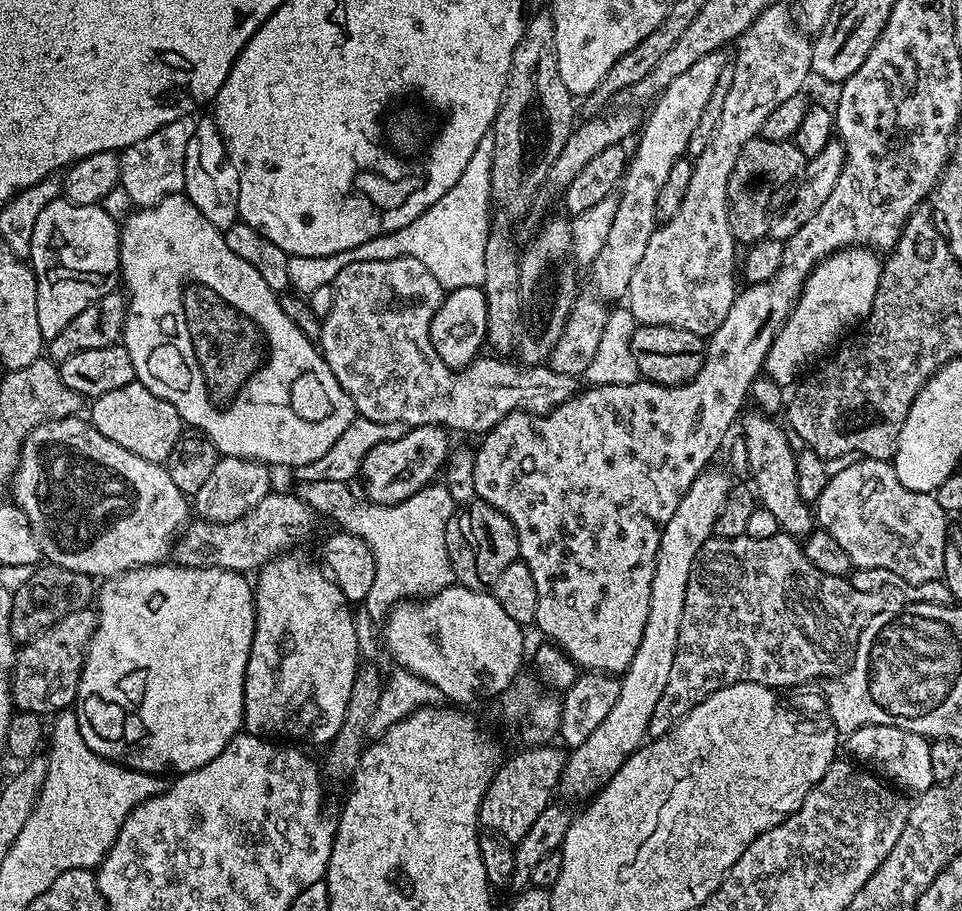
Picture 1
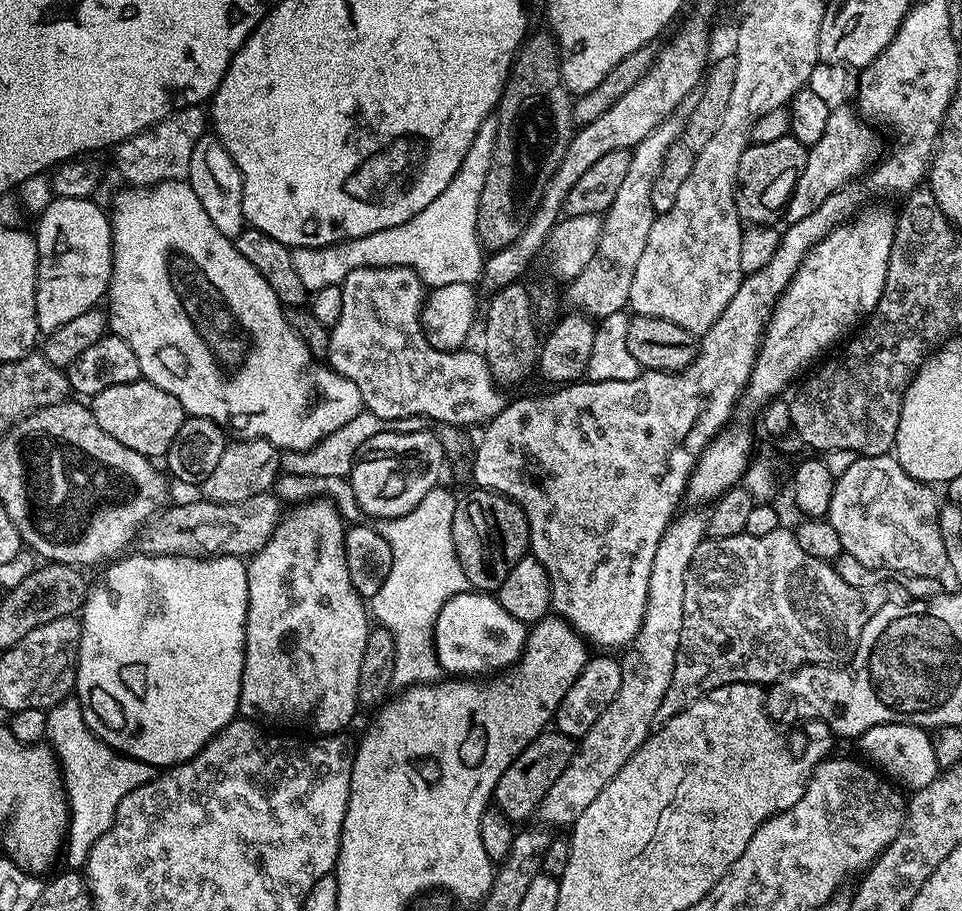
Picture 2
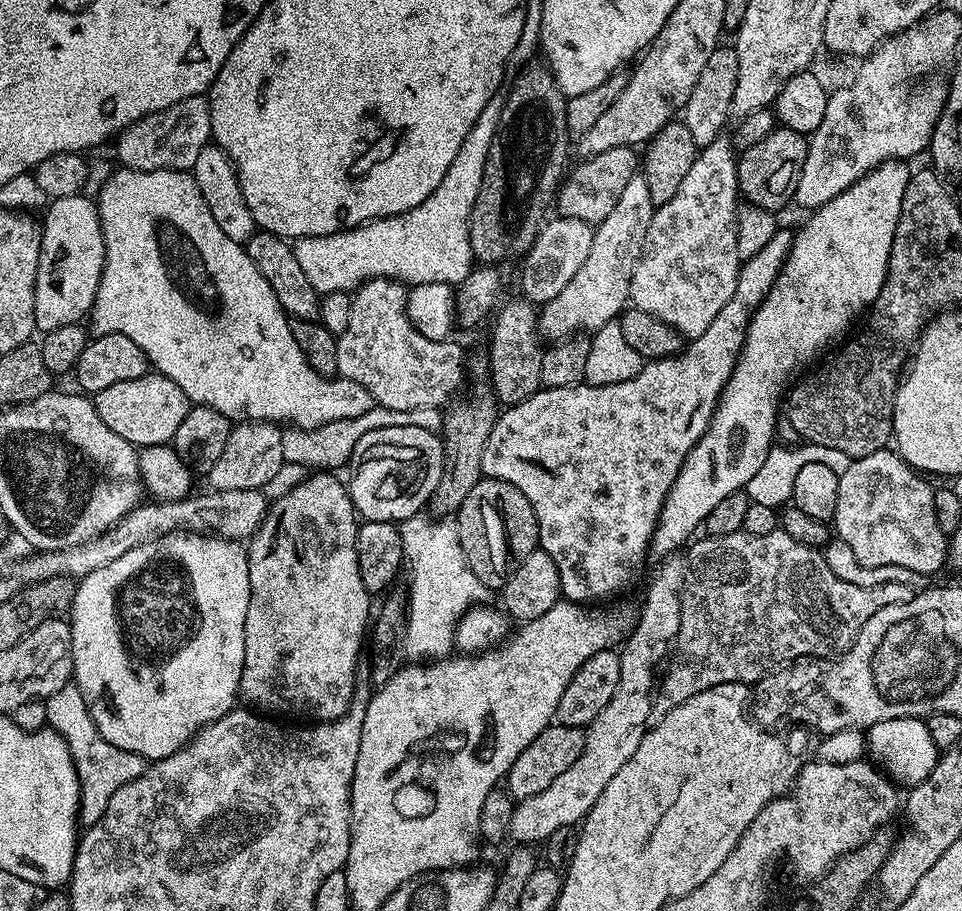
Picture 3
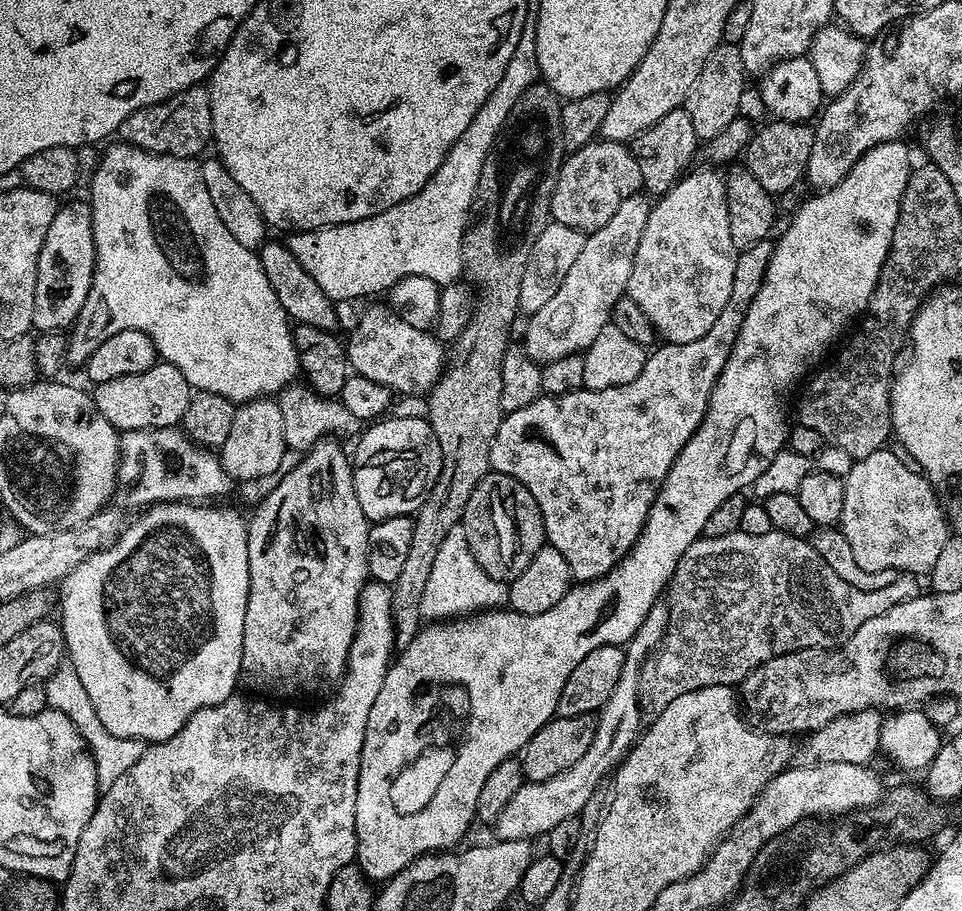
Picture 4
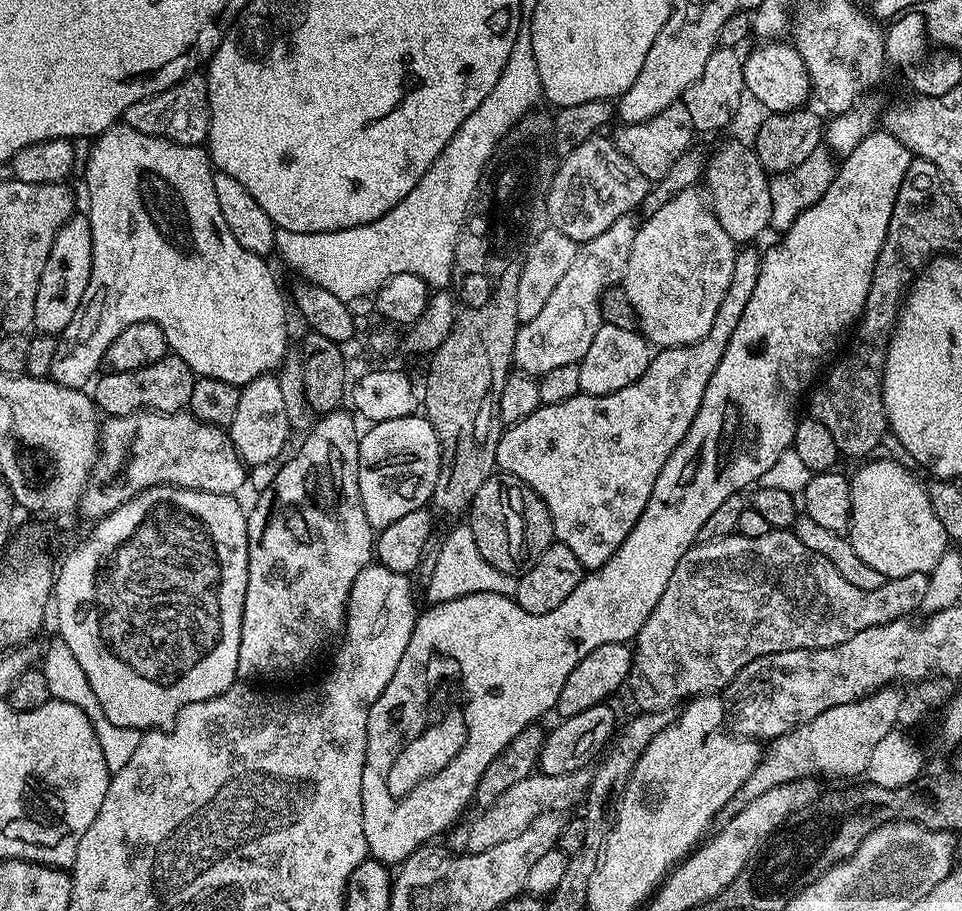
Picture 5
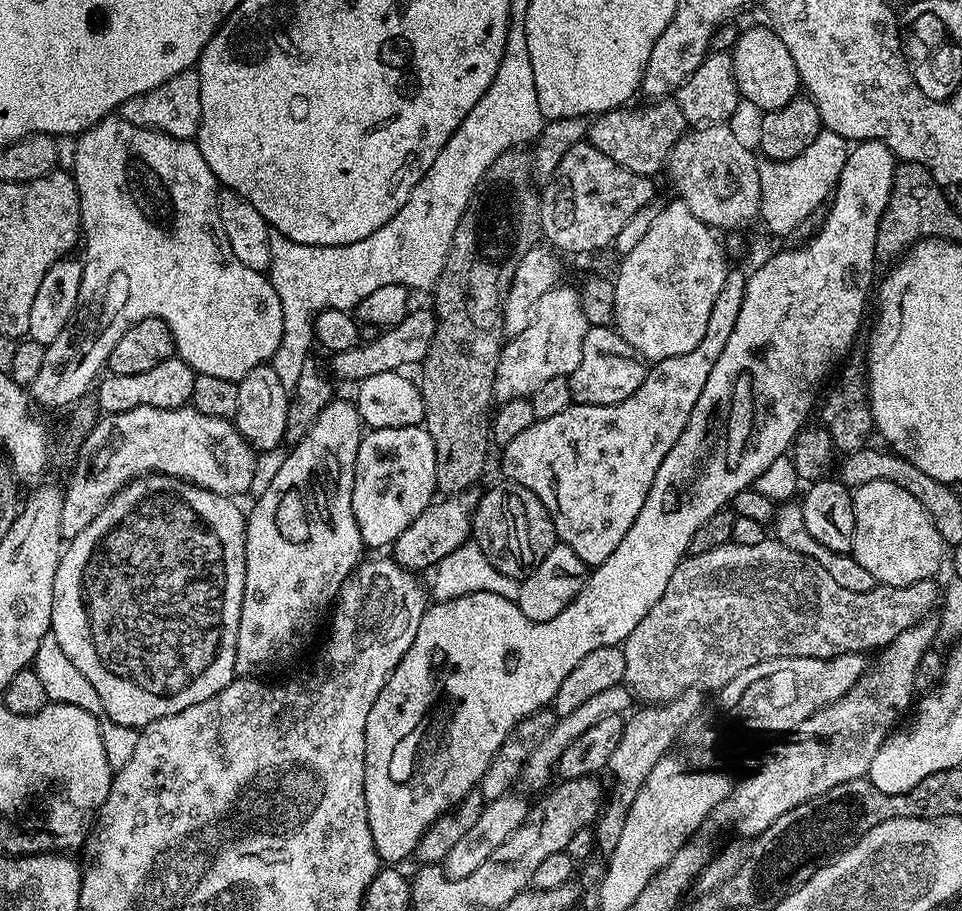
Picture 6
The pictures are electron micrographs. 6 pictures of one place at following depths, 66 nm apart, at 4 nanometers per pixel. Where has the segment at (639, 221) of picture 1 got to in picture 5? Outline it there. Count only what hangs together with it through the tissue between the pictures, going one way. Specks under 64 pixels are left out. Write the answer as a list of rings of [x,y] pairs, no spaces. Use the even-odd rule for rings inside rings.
[[[635,215],[618,218],[618,222],[610,226],[610,230],[605,230],[603,234],[598,234],[598,238],[590,238],[585,244],[577,247],[574,262],[570,262],[570,270],[566,270],[562,282],[554,286],[554,294],[546,298],[546,306],[542,306],[542,311],[535,318],[523,321],[516,332],[512,363],[519,371],[539,378],[550,370],[556,369],[557,366],[579,364],[586,350],[590,350],[590,342],[594,342],[594,334],[598,334],[602,323],[600,297],[605,289],[612,285],[619,285],[623,281],[626,262],[630,262],[630,246],[634,246],[634,234],[638,227],[636,219]]]

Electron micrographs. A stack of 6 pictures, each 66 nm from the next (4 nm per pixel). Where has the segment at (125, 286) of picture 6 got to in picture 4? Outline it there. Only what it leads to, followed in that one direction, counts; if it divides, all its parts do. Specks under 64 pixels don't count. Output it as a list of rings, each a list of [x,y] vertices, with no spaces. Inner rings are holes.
[[[127,142],[112,143],[107,145],[108,149],[106,147],[103,149],[100,165],[97,166],[90,185],[96,273],[90,282],[90,294],[86,294],[86,302],[78,314],[76,323],[70,329],[68,364],[87,365],[90,354],[94,354],[94,350],[98,350],[98,346],[102,346],[102,342],[106,342],[110,334],[118,334],[118,330],[142,330],[154,342],[159,359],[163,363],[178,366],[178,370],[182,370],[186,382],[191,384],[193,389],[213,392],[222,398],[231,400],[237,406],[246,404],[250,400],[279,394],[284,387],[297,379],[300,372],[296,347],[292,341],[293,325],[288,319],[286,310],[282,310],[282,302],[278,302],[278,294],[274,294],[274,286],[270,286],[270,278],[266,278],[262,270],[259,255],[253,249],[242,246],[242,242],[238,242],[238,238],[234,238],[234,234],[230,234],[230,230],[222,226],[222,218],[218,218],[214,198],[210,190],[206,190],[206,182],[202,180],[200,164],[192,158],[161,156],[158,152],[147,152]]]

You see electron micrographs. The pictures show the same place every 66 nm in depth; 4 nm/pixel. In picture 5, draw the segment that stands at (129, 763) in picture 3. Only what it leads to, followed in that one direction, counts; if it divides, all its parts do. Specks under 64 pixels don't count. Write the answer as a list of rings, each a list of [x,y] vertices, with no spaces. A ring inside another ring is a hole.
[[[59,638],[53,640],[53,644],[42,652],[42,671],[50,686],[52,699],[70,702],[74,706],[78,706],[92,719],[96,737],[100,740],[109,769],[115,770],[126,766],[126,762],[130,762],[130,754],[134,754],[134,750],[138,746],[141,733],[130,728],[118,728],[109,722],[82,666],[78,666],[78,658],[74,658],[74,654],[70,654],[70,646],[66,646]]]

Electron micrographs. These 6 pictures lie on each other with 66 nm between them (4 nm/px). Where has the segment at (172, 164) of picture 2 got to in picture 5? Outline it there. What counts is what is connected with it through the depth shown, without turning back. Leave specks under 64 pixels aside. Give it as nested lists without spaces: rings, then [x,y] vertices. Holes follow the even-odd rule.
[[[193,74],[145,100],[134,102],[125,110],[123,123],[130,125],[142,134],[161,136],[179,144],[203,145],[208,139],[210,126],[210,102],[208,101],[208,77],[204,74]]]

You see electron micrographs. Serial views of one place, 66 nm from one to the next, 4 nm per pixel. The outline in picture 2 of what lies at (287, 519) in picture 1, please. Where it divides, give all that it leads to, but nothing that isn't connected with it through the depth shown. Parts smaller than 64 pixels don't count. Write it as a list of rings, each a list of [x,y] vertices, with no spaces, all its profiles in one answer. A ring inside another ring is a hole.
[[[272,491],[254,494],[246,502],[216,504],[197,498],[177,508],[168,506],[152,517],[142,529],[138,544],[143,551],[158,556],[238,556],[251,558],[274,534],[280,524],[282,501]]]

